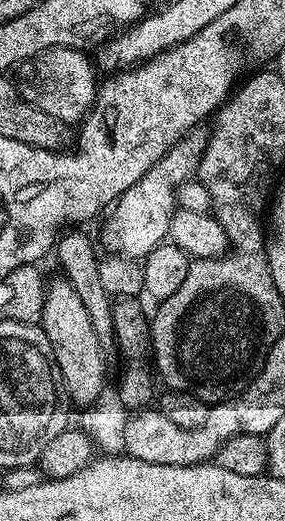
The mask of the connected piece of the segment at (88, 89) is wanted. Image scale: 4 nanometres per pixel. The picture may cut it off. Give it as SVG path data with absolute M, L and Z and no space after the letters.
M59 47L39 54L23 70L25 71L24 78L18 81L18 88L24 100L60 121L69 123L83 121L88 110L95 105L98 92L98 80L96 81L98 69L93 58L91 61L88 55L83 49L61 49Z

